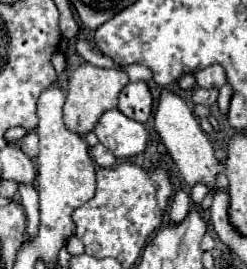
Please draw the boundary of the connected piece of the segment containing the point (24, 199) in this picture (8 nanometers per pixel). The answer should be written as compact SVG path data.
M21 183L19 197L21 197L21 205L25 207L25 213L27 213L27 235L33 239L37 233L37 227L39 227L37 189L31 183Z

